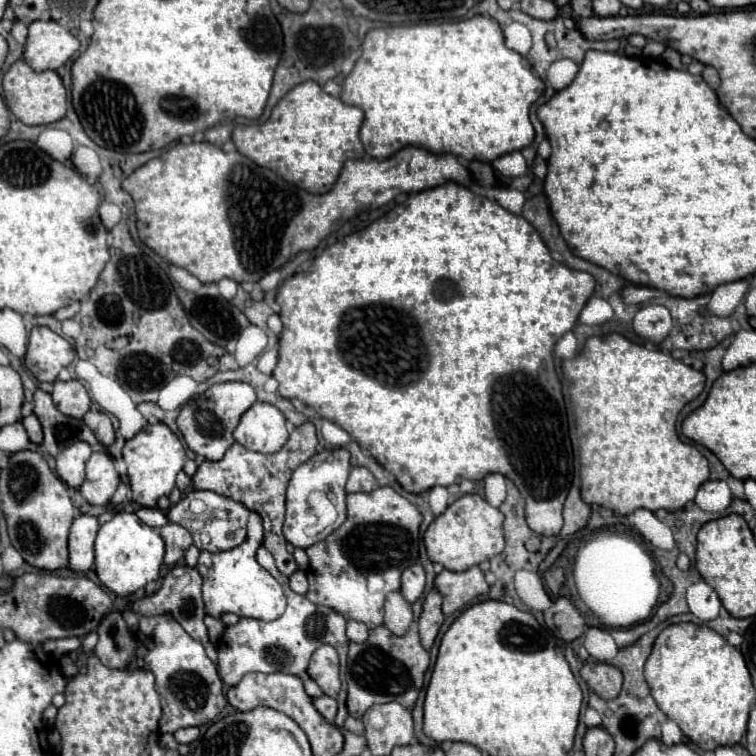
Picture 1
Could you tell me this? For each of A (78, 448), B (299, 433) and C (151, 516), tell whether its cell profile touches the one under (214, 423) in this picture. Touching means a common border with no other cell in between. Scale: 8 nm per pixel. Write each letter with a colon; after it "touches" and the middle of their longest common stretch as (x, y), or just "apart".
A: apart
B: touches (223, 454)
C: apart

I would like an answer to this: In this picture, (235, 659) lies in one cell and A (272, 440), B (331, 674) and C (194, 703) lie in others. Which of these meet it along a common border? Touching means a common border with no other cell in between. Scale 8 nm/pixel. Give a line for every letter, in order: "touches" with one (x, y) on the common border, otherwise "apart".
A: apart
B: touches (313, 654)
C: touches (219, 676)

